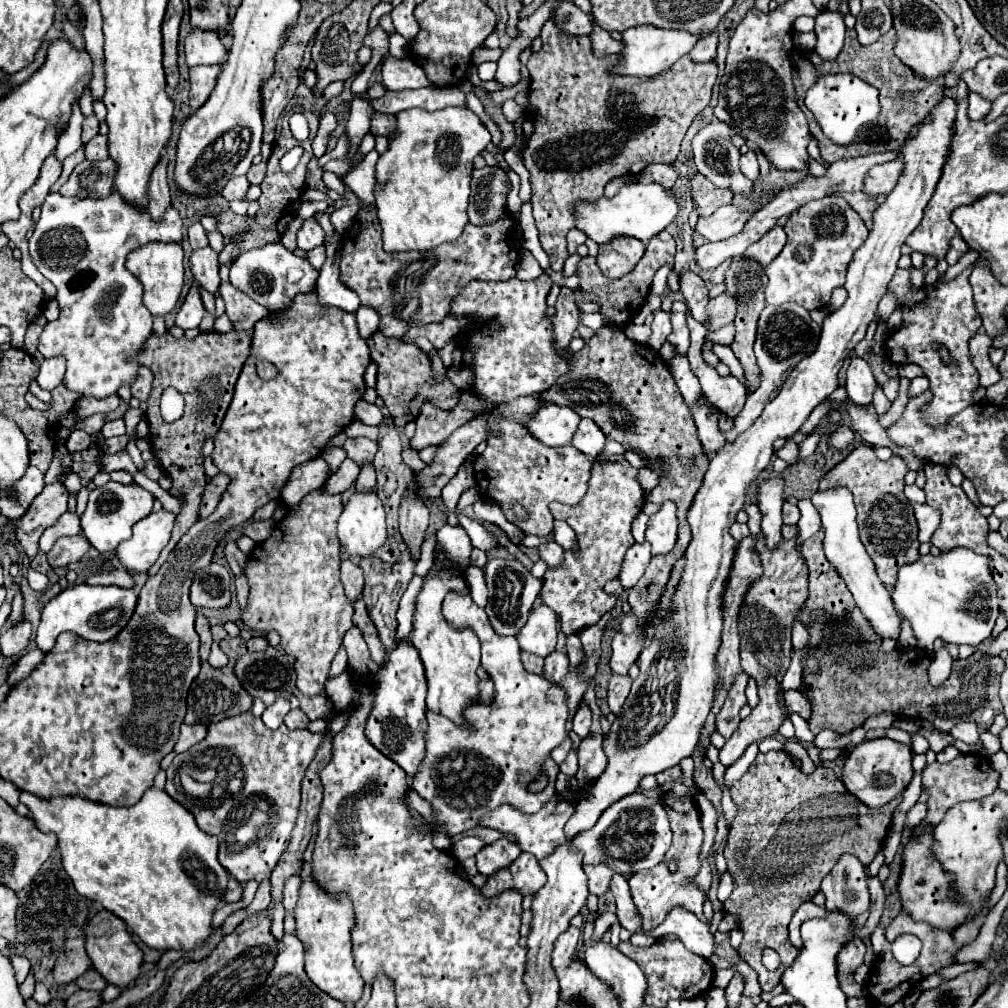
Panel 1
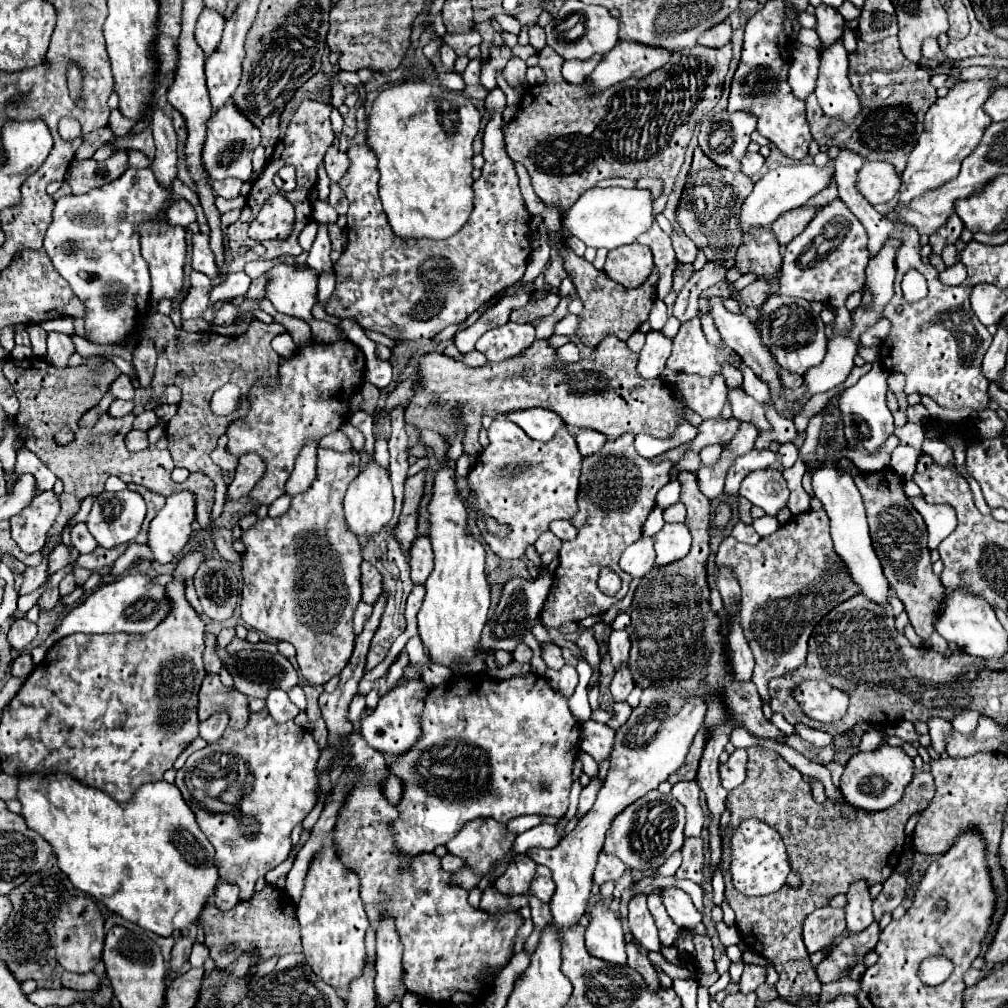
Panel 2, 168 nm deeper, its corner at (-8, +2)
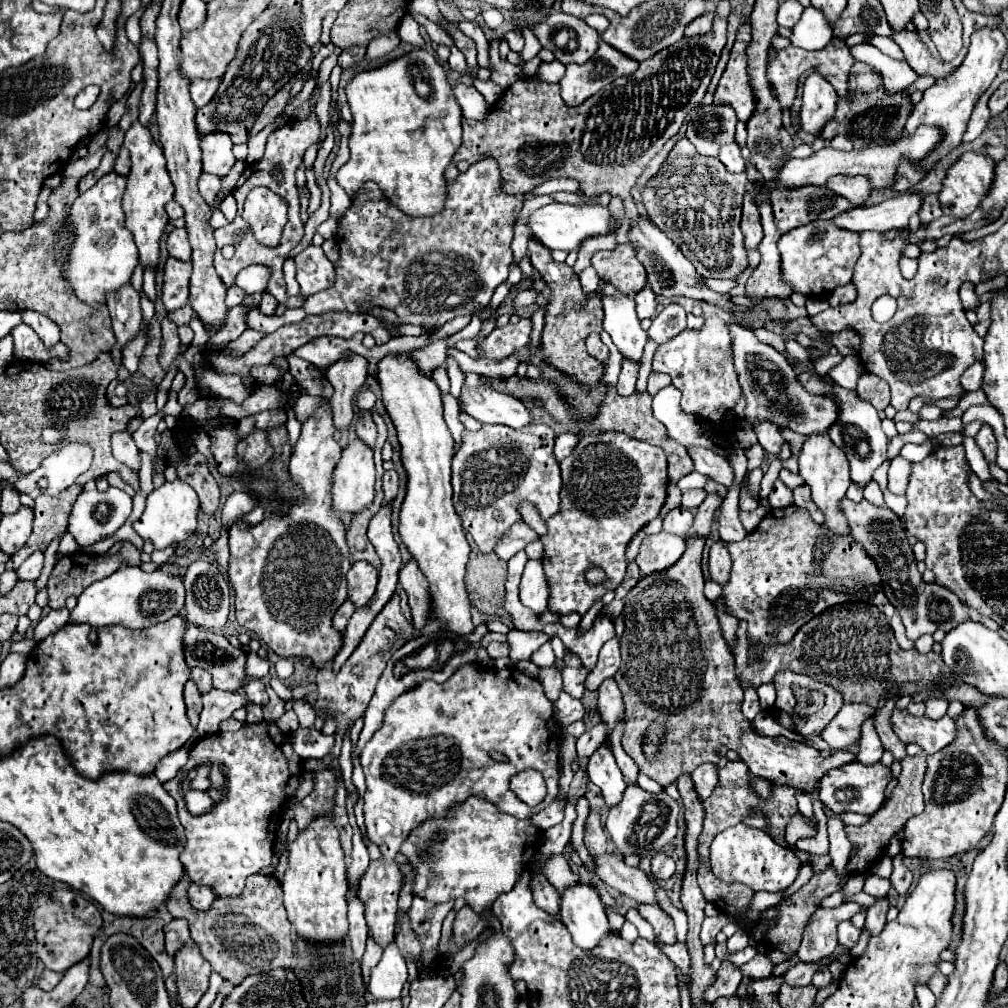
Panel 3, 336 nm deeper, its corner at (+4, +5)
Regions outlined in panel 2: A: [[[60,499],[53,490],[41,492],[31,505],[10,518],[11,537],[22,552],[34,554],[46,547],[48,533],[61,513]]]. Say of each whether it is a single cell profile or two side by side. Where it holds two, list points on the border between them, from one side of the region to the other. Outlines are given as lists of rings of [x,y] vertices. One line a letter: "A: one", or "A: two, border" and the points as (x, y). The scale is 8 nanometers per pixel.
A: one

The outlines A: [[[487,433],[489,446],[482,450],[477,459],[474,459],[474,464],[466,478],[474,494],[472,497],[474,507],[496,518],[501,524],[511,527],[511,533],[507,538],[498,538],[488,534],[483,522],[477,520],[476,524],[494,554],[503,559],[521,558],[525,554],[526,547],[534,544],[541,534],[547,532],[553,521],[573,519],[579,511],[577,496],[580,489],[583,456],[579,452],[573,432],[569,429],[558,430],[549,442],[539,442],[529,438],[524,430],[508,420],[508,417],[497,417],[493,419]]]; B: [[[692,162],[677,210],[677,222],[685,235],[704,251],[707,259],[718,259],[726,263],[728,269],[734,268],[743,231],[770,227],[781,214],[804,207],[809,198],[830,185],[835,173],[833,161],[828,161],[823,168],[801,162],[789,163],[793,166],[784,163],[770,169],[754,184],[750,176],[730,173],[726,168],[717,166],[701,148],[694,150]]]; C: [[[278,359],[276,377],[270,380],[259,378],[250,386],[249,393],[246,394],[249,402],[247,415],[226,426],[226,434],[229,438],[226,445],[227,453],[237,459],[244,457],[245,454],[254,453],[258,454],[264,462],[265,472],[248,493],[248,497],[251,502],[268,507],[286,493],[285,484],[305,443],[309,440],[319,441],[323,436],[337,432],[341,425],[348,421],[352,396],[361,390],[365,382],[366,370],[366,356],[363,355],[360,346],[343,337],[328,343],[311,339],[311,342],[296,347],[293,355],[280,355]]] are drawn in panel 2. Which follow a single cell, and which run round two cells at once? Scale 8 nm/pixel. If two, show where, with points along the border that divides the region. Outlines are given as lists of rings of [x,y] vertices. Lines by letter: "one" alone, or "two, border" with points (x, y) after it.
A: one
B: two, border (754, 184), (752, 190), (740, 203), (740, 208), (737, 211), (737, 224), (742, 231)
C: one

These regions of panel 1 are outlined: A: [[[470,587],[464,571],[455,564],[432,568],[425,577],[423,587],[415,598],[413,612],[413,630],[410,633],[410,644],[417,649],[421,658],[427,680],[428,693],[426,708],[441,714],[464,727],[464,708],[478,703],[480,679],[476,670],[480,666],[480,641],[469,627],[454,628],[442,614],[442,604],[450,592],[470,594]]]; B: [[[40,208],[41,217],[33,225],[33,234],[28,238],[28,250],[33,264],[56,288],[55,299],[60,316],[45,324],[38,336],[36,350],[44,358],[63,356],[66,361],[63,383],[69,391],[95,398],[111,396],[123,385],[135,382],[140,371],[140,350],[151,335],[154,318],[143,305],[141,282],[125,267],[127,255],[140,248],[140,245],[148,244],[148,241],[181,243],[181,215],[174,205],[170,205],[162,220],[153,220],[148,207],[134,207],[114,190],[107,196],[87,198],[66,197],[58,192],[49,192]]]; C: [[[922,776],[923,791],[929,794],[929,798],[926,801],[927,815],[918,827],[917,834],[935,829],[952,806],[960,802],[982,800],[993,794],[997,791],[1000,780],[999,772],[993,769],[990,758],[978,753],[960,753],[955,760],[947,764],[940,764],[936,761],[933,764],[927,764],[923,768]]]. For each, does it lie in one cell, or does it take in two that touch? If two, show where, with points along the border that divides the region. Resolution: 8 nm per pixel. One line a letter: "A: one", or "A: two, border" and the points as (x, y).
A: one
B: one
C: one

